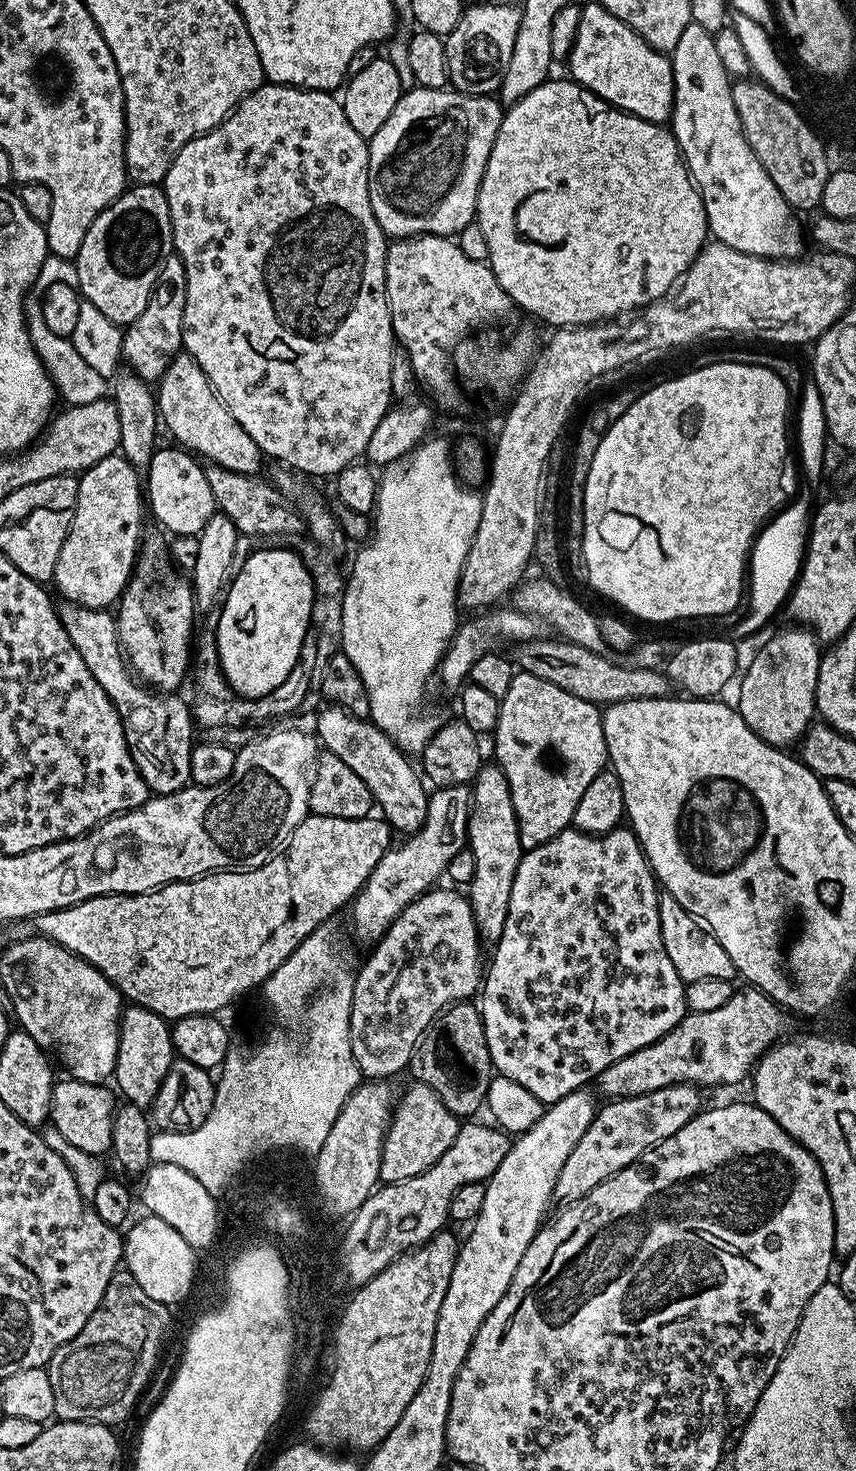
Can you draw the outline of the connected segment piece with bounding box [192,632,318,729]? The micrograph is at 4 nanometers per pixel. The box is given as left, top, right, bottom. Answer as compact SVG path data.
M310 632L303 642L302 650L299 654L299 660L294 670L290 672L290 678L282 682L270 694L266 694L257 700L248 701L244 697L235 694L229 694L230 690L223 680L223 676L200 676L194 680L196 694L201 698L196 704L193 703L192 713L195 725L202 728L220 728L228 726L236 728L249 720L280 720L283 716L288 716L291 712L296 712L304 704L304 699L308 696L308 687L313 687L314 676L311 676L314 670L314 664L318 656L318 644L315 638L316 634Z

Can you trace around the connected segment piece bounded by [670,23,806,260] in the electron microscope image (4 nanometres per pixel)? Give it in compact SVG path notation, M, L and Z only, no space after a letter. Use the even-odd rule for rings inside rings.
M688 24L686 30L682 30L682 38L678 38L678 46L674 46L670 59L674 74L670 130L676 135L676 144L680 148L680 153L684 155L688 173L700 192L708 219L709 233L719 243L734 250L742 250L742 254L763 256L766 260L795 260L803 257L806 252L805 225L804 228L800 225L800 220L796 217L799 215L786 202L786 198L782 198L778 186L774 186L774 178L766 174L762 162L758 162L758 154L754 154L754 150L750 150L750 142L746 142L738 110L734 110L733 81L726 66L722 66L722 58L718 58L715 35L702 30L702 26Z

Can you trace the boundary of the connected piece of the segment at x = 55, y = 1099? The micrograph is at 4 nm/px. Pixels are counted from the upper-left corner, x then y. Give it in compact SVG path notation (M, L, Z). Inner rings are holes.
M71 1078L63 1079L57 1079L52 1085L50 1124L57 1127L66 1141L78 1147L79 1150L103 1157L111 1149L112 1123L116 1121L118 1100L113 1089L111 1087L108 1089L104 1084L91 1084Z

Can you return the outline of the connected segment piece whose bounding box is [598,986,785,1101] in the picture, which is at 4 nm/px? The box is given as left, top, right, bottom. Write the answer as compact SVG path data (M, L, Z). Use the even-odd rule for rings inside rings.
M744 986L736 990L724 1006L718 1010L696 1013L689 1011L674 1026L672 1032L667 1032L650 1046L642 1046L642 1050L634 1050L634 1054L626 1054L626 1058L618 1058L606 1070L602 1070L598 1077L600 1092L609 1101L625 1100L631 1096L650 1094L654 1090L662 1090L666 1086L675 1084L736 1084L739 1080L747 1081L756 1066L757 1060L785 1035L784 1016L780 1005L776 1004L765 992L759 992L754 987Z

